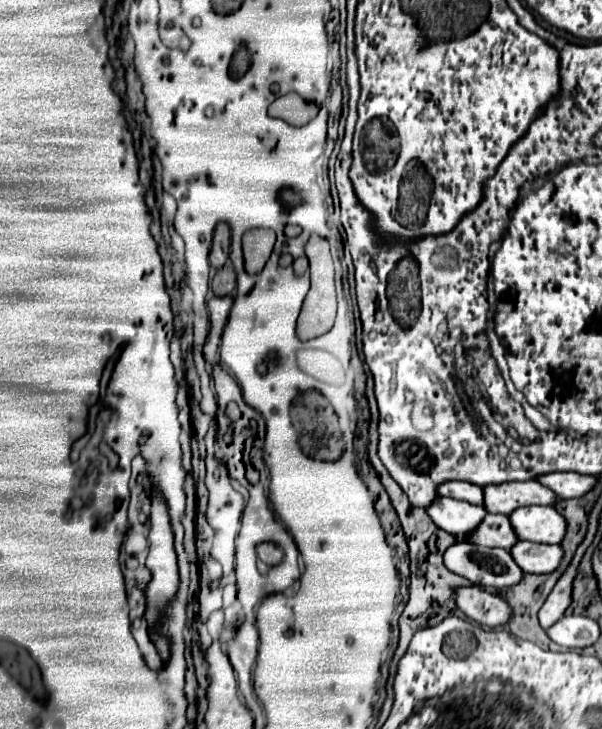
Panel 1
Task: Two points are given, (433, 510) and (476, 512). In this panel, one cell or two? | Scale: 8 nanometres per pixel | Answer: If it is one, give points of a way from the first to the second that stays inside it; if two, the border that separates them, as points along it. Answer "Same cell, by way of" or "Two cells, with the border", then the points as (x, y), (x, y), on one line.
Same cell, by way of (437, 514)

